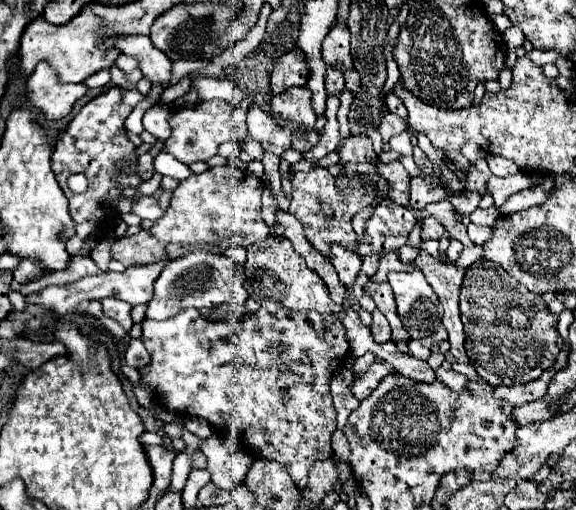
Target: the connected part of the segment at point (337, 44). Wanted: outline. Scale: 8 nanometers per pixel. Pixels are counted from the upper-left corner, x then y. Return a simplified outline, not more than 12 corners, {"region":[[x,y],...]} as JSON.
{"region":[[344,19],[326,35],[322,57],[338,69],[352,67],[350,31]]}

